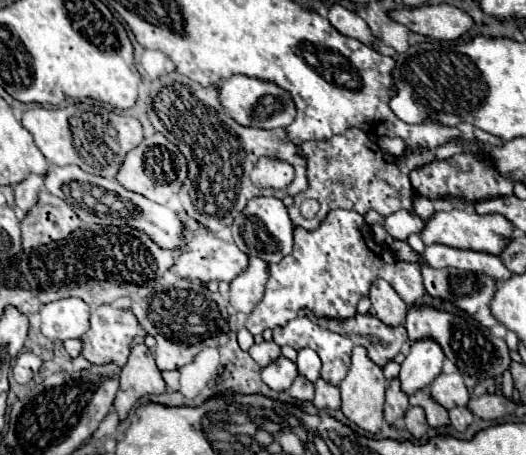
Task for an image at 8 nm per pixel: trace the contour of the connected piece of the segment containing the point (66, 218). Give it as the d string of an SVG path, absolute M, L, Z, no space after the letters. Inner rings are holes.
M41 191L35 207L21 221L23 249L35 249L51 241L65 239L79 229L79 225L81 219L63 199Z

